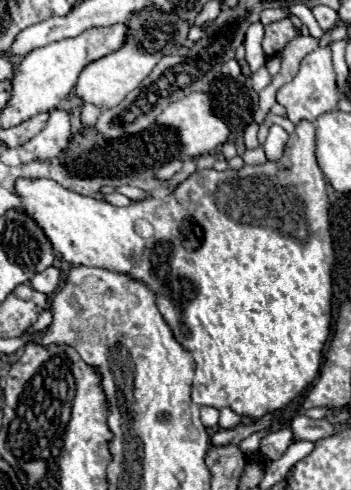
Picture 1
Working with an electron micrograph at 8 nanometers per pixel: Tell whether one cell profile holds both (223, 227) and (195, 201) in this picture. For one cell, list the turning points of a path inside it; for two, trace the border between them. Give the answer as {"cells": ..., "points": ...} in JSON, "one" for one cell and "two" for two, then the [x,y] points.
{"cells":"one","points":[[217,222]]}

